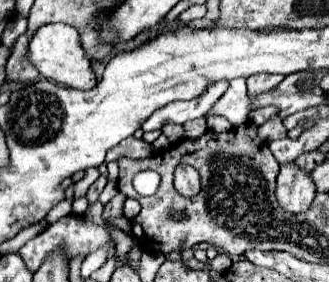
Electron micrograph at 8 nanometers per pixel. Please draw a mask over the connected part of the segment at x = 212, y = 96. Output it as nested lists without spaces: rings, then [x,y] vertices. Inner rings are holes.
[[[220,79],[218,83],[212,83],[210,89],[206,89],[198,99],[190,99],[190,101],[174,101],[162,109],[158,109],[156,113],[152,113],[148,117],[148,121],[142,125],[142,131],[154,131],[158,127],[162,127],[166,121],[168,123],[178,123],[182,125],[184,121],[190,119],[198,119],[204,117],[214,103],[226,93],[230,81],[228,79]]]

